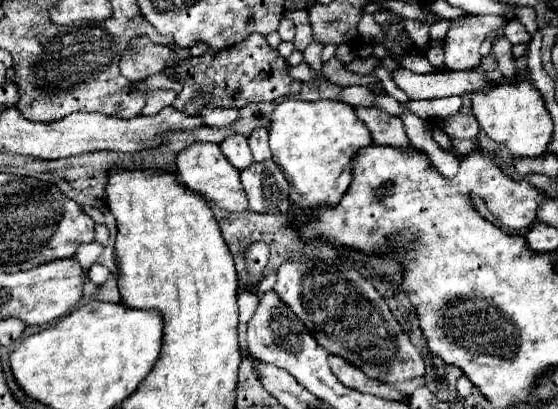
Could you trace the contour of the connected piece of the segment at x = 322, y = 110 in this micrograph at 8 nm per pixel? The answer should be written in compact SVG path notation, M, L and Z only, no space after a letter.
M285 100L273 110L269 142L273 150L273 162L279 164L281 172L291 184L293 206L317 208L325 204L339 204L353 180L353 156L357 150L371 146L373 138L369 128L357 118L355 108L341 100Z

